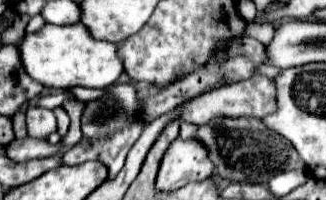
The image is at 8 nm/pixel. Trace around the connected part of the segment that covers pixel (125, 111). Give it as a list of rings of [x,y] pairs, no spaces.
[[[112,84],[106,88],[106,92],[96,98],[86,102],[84,112],[82,112],[82,140],[64,154],[64,164],[66,166],[74,166],[74,164],[82,164],[88,160],[98,160],[104,162],[110,170],[110,176],[114,178],[128,156],[128,150],[132,148],[132,144],[140,138],[142,130],[146,128],[146,124],[142,120],[130,120],[132,116],[136,116],[136,112],[140,112],[140,104],[142,100],[136,94],[136,88],[132,84]]]

